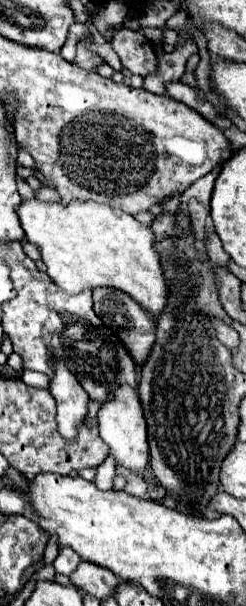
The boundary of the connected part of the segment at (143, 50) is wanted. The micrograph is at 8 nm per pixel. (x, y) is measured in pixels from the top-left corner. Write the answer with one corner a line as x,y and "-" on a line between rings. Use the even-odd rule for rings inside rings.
123,25
115,27
109,45
119,55
121,65
133,75
147,77
157,73
157,59
155,53
151,55
151,41
141,33
125,29

